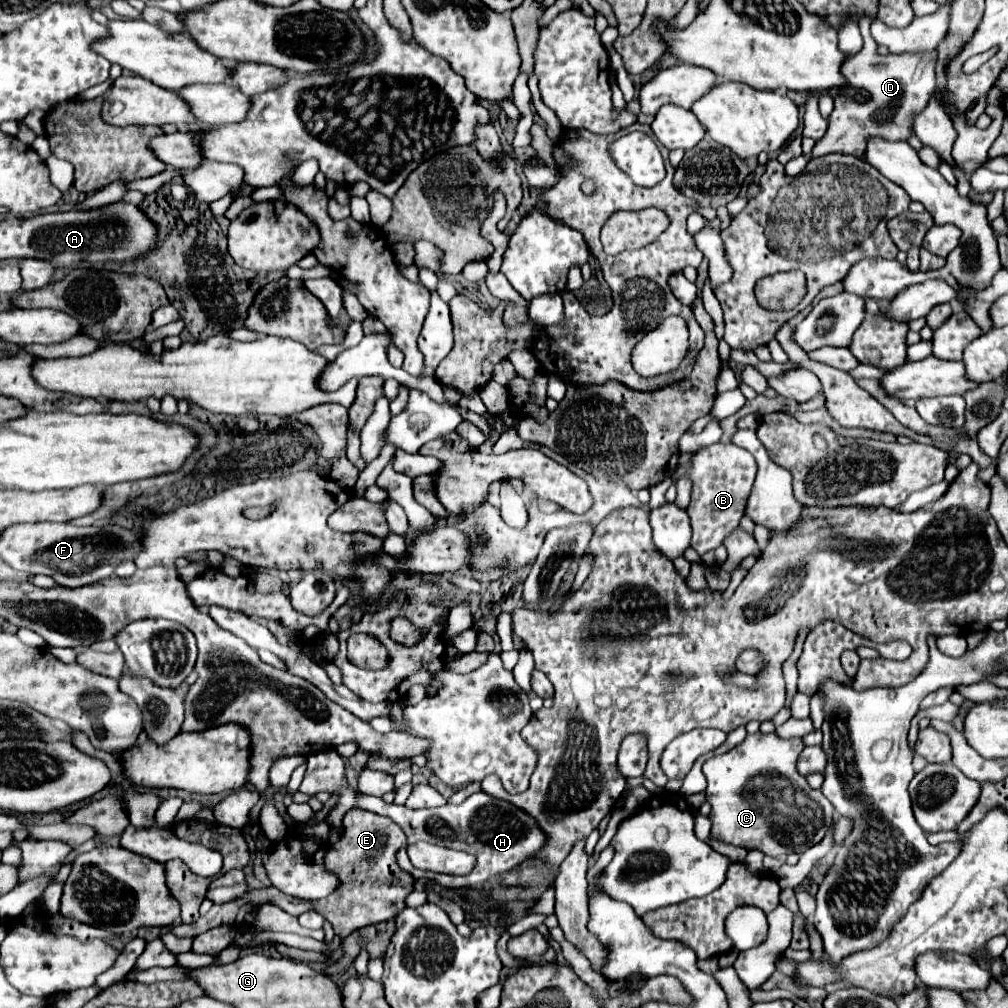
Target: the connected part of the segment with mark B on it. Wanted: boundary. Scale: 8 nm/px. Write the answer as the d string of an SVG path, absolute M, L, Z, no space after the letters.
M716 443L700 449L688 467L680 465L672 475L672 481L678 481L684 475L688 475L692 481L692 501L686 509L692 523L692 547L702 555L704 551L720 547L724 539L739 526L756 477L756 461L746 449Z

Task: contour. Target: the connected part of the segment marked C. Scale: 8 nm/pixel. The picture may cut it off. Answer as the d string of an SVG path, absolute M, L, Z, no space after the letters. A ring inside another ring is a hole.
M774 731L772 733L752 733L748 735L738 747L730 749L728 753L724 755L716 755L712 759L708 759L704 763L704 775L708 779L708 787L706 787L706 801L712 805L712 813L710 813L710 821L712 821L712 835L716 839L722 839L726 843L732 843L732 845L738 845L738 847L744 847L744 849L758 849L762 851L764 855L770 855L770 857L786 857L790 853L802 853L806 851L808 847L820 843L826 835L826 831L830 829L832 825L832 813L834 813L834 807L830 805L830 801L820 793L820 791L814 791L810 789L810 785L806 783L806 777L798 773L796 769L796 763L798 763L798 757L804 749L804 741L802 739L782 739L778 737ZM784 785L790 785L792 789L796 789L800 795L804 795L806 799L812 799L814 803L818 803L822 809L824 809L824 819L816 819L816 813L812 813L812 805L802 805L798 807L798 799L794 797L794 809L800 813L782 813L786 809L786 801L784 795L780 793L784 789Z

